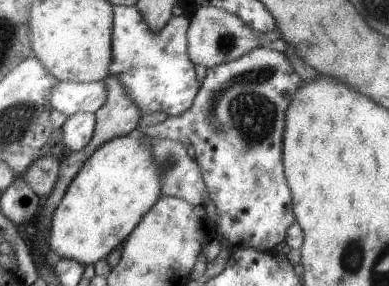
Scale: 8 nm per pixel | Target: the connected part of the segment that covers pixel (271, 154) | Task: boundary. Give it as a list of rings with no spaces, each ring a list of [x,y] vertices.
[[[267,46],[256,47],[233,61],[209,67],[187,111],[168,116],[155,125],[137,127],[142,135],[175,140],[190,149],[190,154],[201,169],[208,198],[215,205],[215,235],[227,239],[231,249],[241,247],[260,252],[273,251],[273,247],[285,239],[287,227],[295,223],[290,189],[283,173],[281,139],[289,95],[297,91],[299,85],[301,79],[283,52]]]

